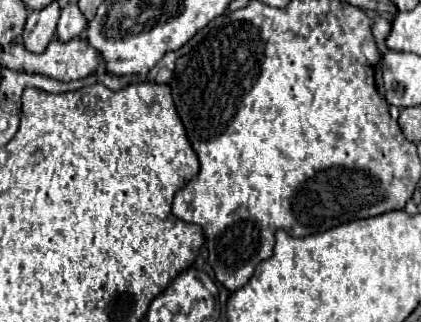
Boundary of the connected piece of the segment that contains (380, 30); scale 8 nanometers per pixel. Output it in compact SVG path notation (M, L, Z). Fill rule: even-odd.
M376 16L374 18L374 23L372 27L373 37L376 41L377 47L381 54L385 55L387 51L387 46L385 43L386 37L388 36L391 29L391 22L380 17Z

